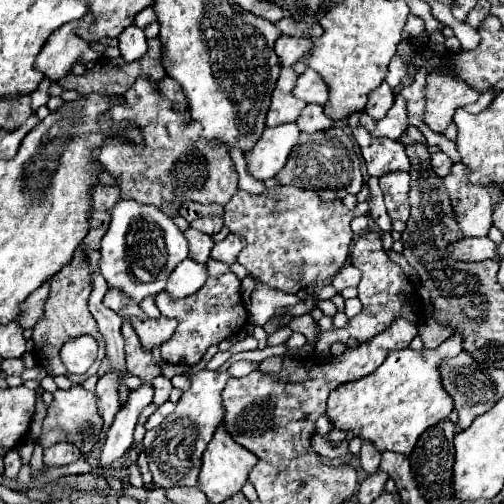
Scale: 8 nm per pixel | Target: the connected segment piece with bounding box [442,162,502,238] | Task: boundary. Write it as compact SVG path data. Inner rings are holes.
M460 162L452 166L450 174L442 178L448 190L450 204L464 238L488 236L492 228L492 212L502 200L502 192L494 186L474 186L466 182L468 170Z

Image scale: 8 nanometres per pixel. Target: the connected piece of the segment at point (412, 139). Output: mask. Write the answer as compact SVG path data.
M410 126L410 128L406 130L406 134L400 138L400 142L402 142L404 146L410 146L410 144L426 144L426 138L424 138L424 134L422 134L418 128Z

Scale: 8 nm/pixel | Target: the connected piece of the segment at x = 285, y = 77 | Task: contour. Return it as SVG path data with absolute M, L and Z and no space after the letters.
M282 68L274 94L272 94L270 110L266 114L266 126L280 126L280 124L296 122L296 118L300 116L306 102L292 96L296 78L298 78L298 74L294 72L294 68Z

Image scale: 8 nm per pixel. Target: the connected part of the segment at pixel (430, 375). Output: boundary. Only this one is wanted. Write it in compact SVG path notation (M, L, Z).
M462 336L448 338L436 350L428 350L428 348L422 348L422 350L410 350L410 348L396 350L394 354L390 354L390 358L386 358L386 362L378 370L374 370L374 374L370 374L366 378L360 378L358 382L348 382L346 386L338 386L338 390L334 390L330 394L326 416L332 422L332 428L352 432L360 440L374 442L378 452L392 450L392 452L410 456L416 442L418 442L418 436L426 428L430 428L432 424L440 422L442 418L448 418L450 412L454 410L452 408L454 406L452 398L446 394L446 390L442 390L438 366L444 358L452 358L460 352L462 352Z

